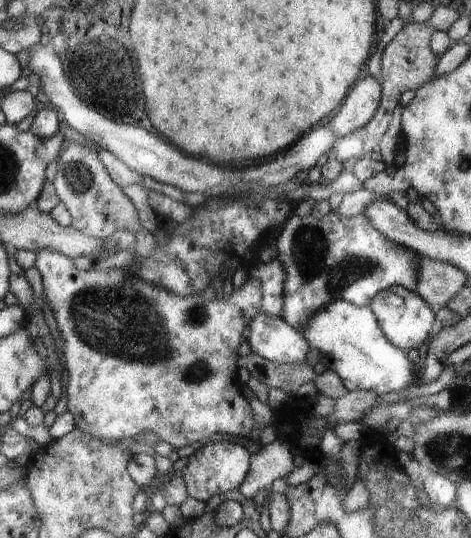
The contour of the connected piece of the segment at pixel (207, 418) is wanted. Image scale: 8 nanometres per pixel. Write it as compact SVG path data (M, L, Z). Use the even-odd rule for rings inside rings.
M43 247L41 251L36 252L36 255L35 267L43 279L44 298L53 311L57 329L61 334L61 339L63 339L63 357L68 370L67 409L74 415L76 427L83 429L85 433L89 433L97 439L101 439L103 443L121 443L121 441L133 439L141 433L153 433L174 450L213 434L249 436L249 431L253 429L253 415L248 400L240 392L236 377L238 370L236 363L237 347L243 339L241 332L261 309L261 283L258 276L250 276L239 288L233 287L229 295L218 296L202 292L179 297L179 295L173 295L161 287L153 287L149 283L137 281L137 279L133 279L133 275L127 273L127 269L121 269L117 266L109 269L97 270L91 267L87 271L79 270L75 267L75 261L71 257L55 251L53 247Z

